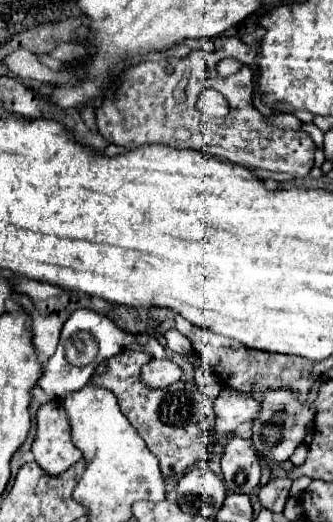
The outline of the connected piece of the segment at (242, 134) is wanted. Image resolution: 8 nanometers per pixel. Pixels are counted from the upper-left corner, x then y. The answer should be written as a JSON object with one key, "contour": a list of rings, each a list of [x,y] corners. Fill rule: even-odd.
{"contour":[[[219,37],[215,51],[191,51],[187,57],[143,61],[125,71],[121,81],[111,89],[95,111],[99,133],[115,145],[133,151],[141,145],[169,145],[175,149],[201,149],[213,157],[239,163],[245,169],[275,173],[289,173],[293,177],[305,177],[313,167],[315,143],[305,131],[279,129],[265,121],[255,109],[253,97],[253,71],[251,65],[241,65],[239,73],[219,77],[215,71],[217,61],[225,57],[253,59],[257,49],[245,45],[239,37]],[[203,89],[217,89],[229,103],[229,113],[223,119],[209,117],[197,109],[197,97]]]}

